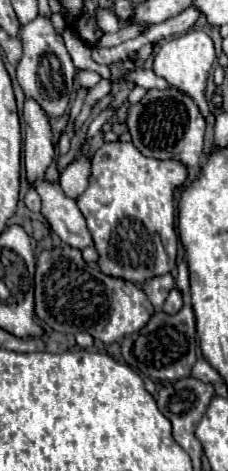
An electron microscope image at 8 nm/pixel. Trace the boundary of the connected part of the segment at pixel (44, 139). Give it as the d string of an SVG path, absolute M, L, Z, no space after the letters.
M26 100L24 104L24 122L26 122L24 166L30 186L34 186L38 178L44 178L46 168L54 160L52 132L46 112L34 100Z

